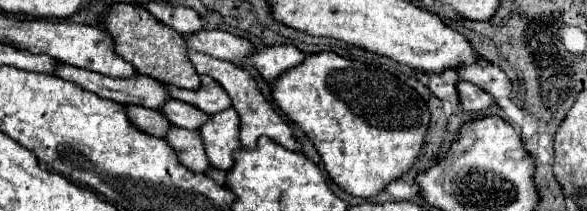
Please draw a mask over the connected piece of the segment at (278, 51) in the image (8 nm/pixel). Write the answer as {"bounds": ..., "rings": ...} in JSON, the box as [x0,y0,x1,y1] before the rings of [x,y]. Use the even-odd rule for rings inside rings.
{"bounds":[251,44,305,84],"rings":[[[291,44],[271,46],[267,50],[259,48],[253,54],[253,58],[251,58],[253,66],[259,70],[259,74],[269,84],[273,84],[283,72],[287,72],[287,70],[303,64],[303,60],[305,60],[305,54],[299,48],[291,46]]]}

